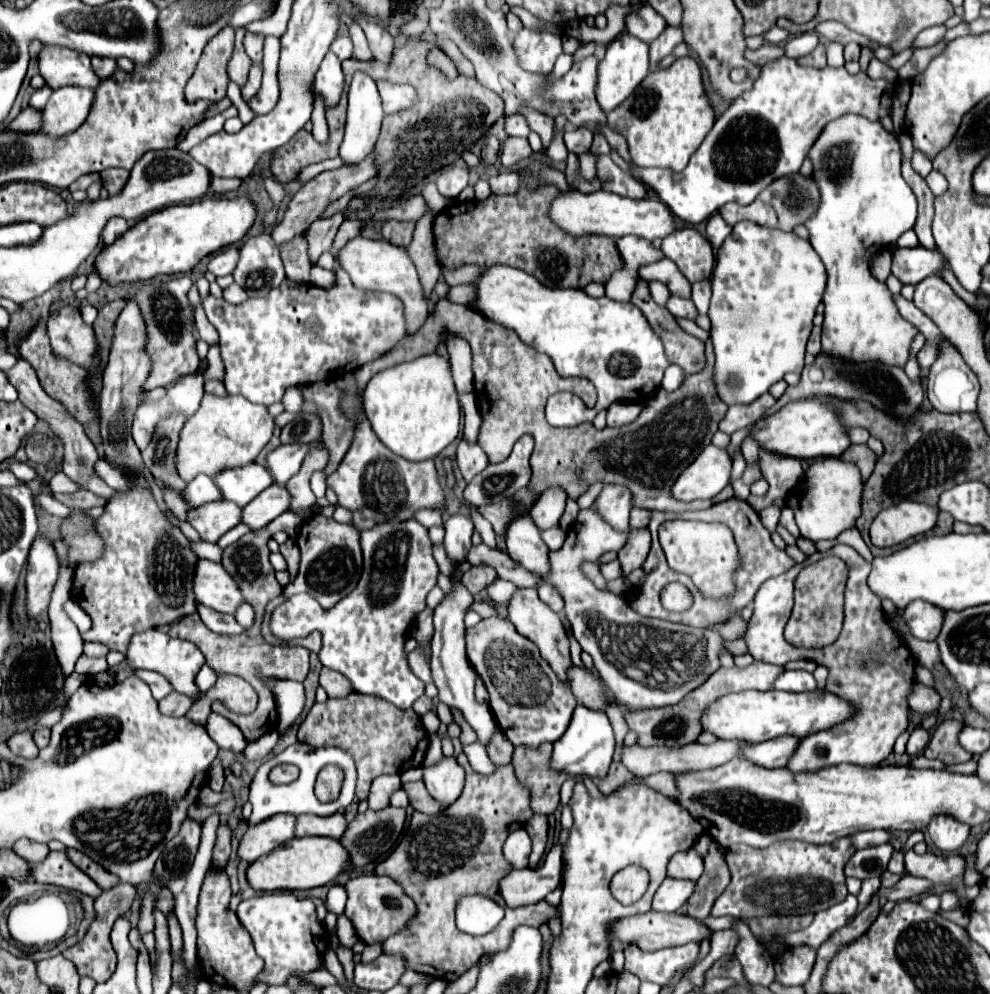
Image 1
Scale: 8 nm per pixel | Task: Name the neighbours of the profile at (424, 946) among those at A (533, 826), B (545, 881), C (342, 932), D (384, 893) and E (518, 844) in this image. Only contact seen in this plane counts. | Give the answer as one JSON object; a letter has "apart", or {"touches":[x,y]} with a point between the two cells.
{"A":{"touches":[527,820]},"B":{"touches":[505,900]},"C":"apart","D":{"touches":[405,894]},"E":{"touches":[503,844]}}

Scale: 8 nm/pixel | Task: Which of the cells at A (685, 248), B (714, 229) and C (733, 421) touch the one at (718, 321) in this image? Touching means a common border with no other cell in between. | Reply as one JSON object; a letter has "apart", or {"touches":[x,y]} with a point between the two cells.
{"A":{"touches":[714,265]},"B":{"touches":[725,239]},"C":{"touches":[748,403]}}

